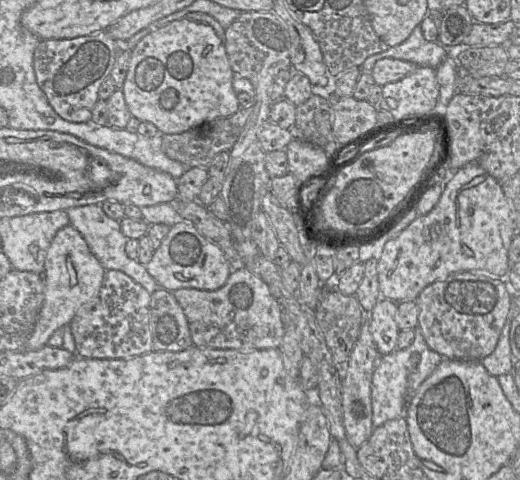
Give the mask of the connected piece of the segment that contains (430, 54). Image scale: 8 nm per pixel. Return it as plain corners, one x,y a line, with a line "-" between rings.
416,26
410,36
401,44
369,56
359,67
361,73
371,73
375,63
384,58
412,62
418,66
437,68
447,57
447,49
438,41
427,41
421,26

